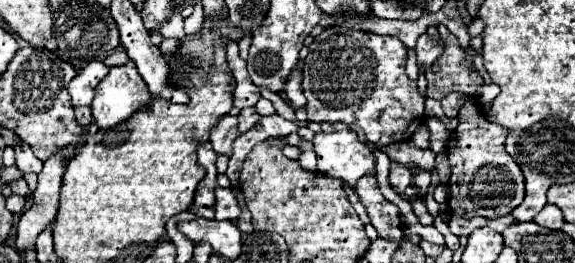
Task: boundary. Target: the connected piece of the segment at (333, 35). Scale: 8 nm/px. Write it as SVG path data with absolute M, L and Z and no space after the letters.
M326 27L308 47L308 57L304 65L304 81L302 91L308 99L306 113L308 121L328 121L328 123L346 123L358 125L370 143L378 147L386 147L390 143L410 141L416 129L424 123L424 95L420 95L416 81L406 75L406 59L408 49L396 37L382 37L374 33L366 33L352 27Z

